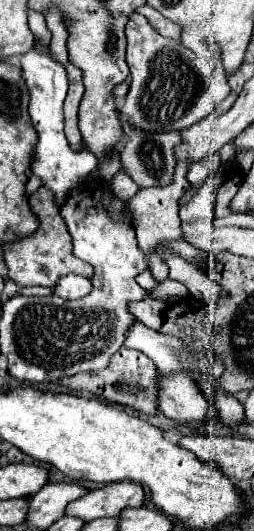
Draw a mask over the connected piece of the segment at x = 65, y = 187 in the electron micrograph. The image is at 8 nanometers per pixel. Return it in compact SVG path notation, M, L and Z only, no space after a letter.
M34 45L32 51L22 55L22 71L30 91L30 119L38 133L38 143L34 145L34 155L28 173L42 179L42 187L46 187L54 195L54 203L60 209L66 203L68 195L84 181L84 177L96 169L98 159L88 149L74 153L64 137L62 101L68 91L64 67L50 57L50 51L38 51L38 47Z

